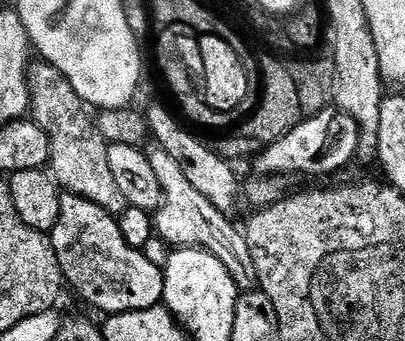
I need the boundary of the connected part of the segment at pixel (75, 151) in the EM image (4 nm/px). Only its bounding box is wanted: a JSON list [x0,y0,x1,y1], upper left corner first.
[29,62,127,217]

